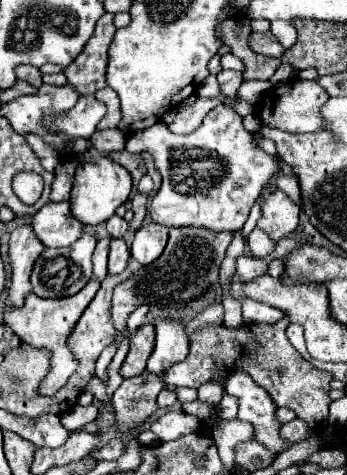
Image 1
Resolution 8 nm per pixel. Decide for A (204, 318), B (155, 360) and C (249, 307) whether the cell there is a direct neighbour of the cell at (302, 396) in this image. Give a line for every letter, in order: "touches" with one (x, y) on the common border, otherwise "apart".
A: touches (204, 326)
B: touches (179, 361)
C: touches (264, 322)

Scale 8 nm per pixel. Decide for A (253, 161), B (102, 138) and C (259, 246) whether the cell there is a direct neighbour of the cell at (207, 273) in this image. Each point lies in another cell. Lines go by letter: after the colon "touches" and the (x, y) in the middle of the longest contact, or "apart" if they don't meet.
A: touches (203, 228)
B: apart
C: apart

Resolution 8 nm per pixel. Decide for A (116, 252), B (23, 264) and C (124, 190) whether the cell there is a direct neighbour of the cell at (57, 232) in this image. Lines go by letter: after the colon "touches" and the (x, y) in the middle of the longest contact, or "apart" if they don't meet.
A: apart
B: touches (37, 235)
C: touches (73, 215)

